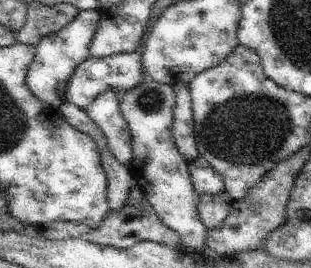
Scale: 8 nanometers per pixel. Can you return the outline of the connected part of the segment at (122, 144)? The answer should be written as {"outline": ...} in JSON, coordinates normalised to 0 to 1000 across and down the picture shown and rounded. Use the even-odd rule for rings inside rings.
{"outline":[[[354,336],[312,362],[277,418],[334,489],[350,556],[373,597],[412,627],[424,575],[421,500],[386,418],[386,366],[389,358],[373,358],[373,347]]]}

